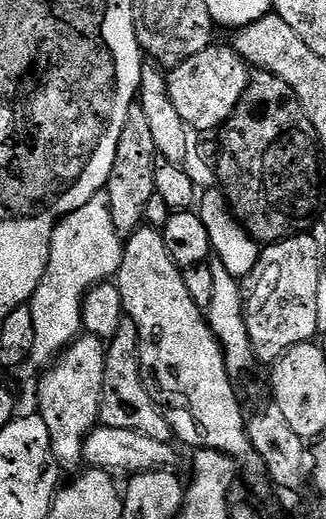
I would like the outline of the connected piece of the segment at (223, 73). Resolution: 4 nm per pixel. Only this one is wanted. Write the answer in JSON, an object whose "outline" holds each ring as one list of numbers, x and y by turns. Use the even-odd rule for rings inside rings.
{"outline":[[210,44,206,50,192,55,169,70,167,81,168,95,183,123,191,130,199,129,202,133,221,130,222,126,236,111,236,103,250,85,251,70,246,60,229,44]]}

